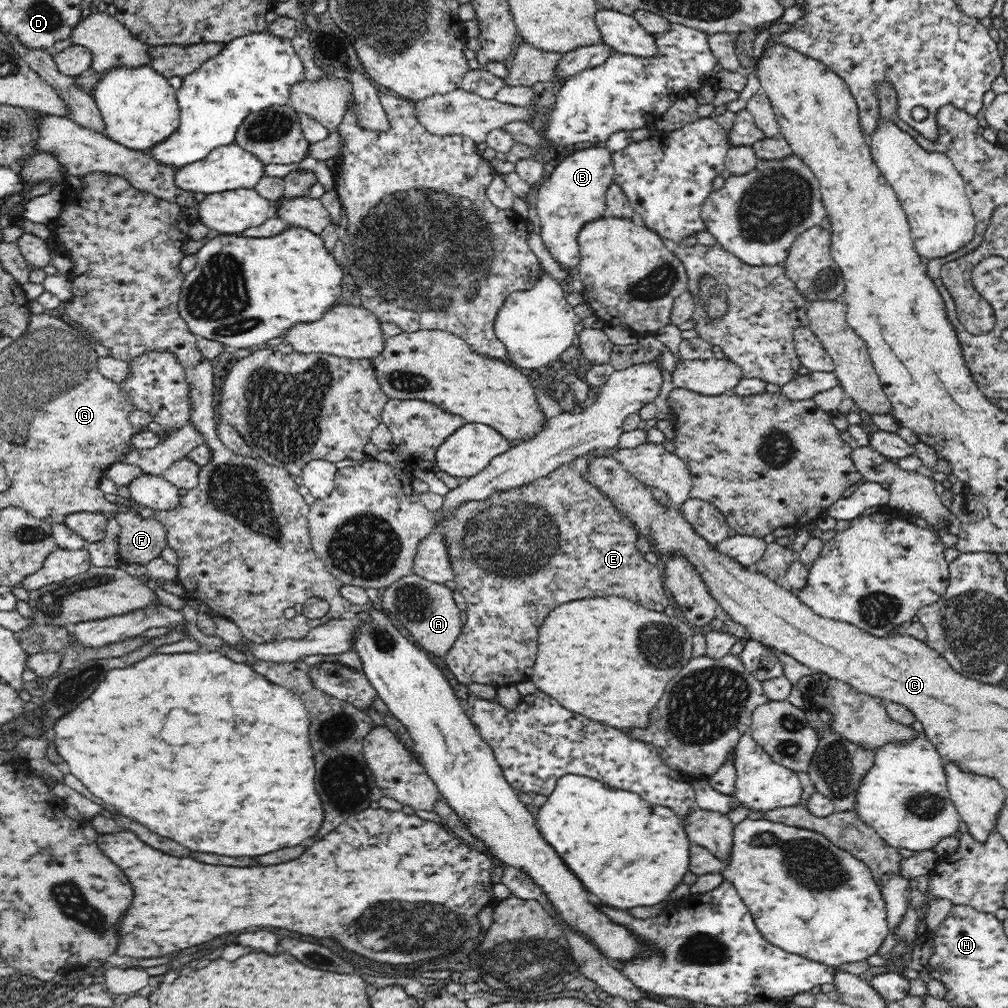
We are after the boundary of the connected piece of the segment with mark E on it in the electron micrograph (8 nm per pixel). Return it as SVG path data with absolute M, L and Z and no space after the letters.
M588 452L588 454L577 457L575 460L572 460L572 462L562 465L560 468L554 470L554 472L550 472L548 476L539 478L532 482L532 484L526 484L526 486L520 486L520 488L514 488L514 490L508 490L508 492L498 492L498 494L494 494L492 498L488 498L488 500L474 500L474 502L462 504L462 506L458 506L458 508L444 520L444 525L434 527L435 531L445 536L445 540L447 540L454 573L453 581L456 583L457 591L466 599L467 604L465 609L467 614L466 621L463 622L462 630L456 642L453 642L452 648L449 648L446 656L444 656L444 663L446 663L450 672L454 674L460 684L464 684L464 686L467 687L470 686L470 684L487 684L488 686L493 686L498 689L501 686L512 686L513 684L516 685L518 682L528 682L528 680L531 680L531 676L534 672L534 662L536 662L536 654L538 654L538 644L536 644L538 630L540 630L542 622L546 620L546 616L548 616L556 606L560 606L560 604L564 604L564 602L616 596L638 603L656 612L662 612L662 610L670 604L670 600L668 600L668 596L665 594L663 570L661 566L652 566L646 563L643 555L638 552L635 546L638 540L638 533L636 533L634 527L627 522L627 518L621 518L611 505L611 502L605 498L597 488L594 488L583 479L587 462L598 453L606 452Z

